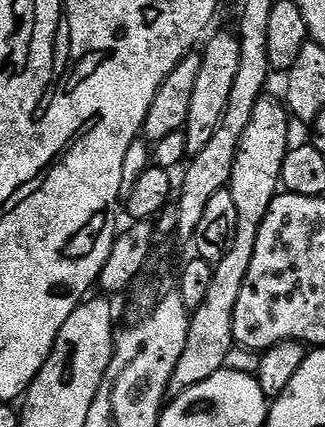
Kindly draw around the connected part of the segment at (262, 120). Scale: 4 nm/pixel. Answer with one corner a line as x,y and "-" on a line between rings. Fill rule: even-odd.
266,93
255,101
255,113
251,113
251,121
247,121
247,129
243,129
243,137
239,141
239,149
235,157
233,172
229,178
227,190
235,197
235,209
239,213
235,245
216,263
211,277
211,290
207,293
207,301
192,312
187,333
187,346
179,357
179,365
175,365
175,373
171,373
169,382
170,400
178,399
187,389
207,381
215,373
224,368
227,353
235,346
233,342
233,322
235,321
235,305
239,301
239,292
243,290
243,281
247,277
247,269
251,269
251,257
255,253
255,241
259,237
259,229
271,209
271,201
279,193
283,161
287,157
291,140
289,140
289,108
280,98

